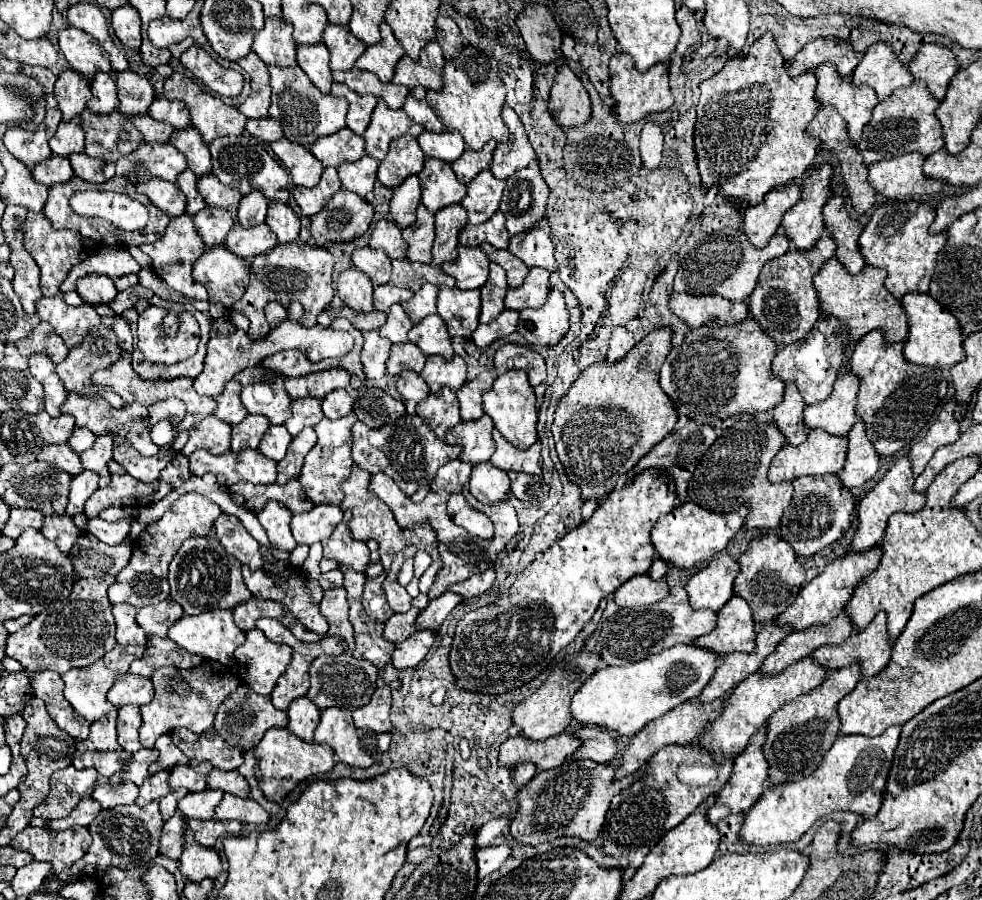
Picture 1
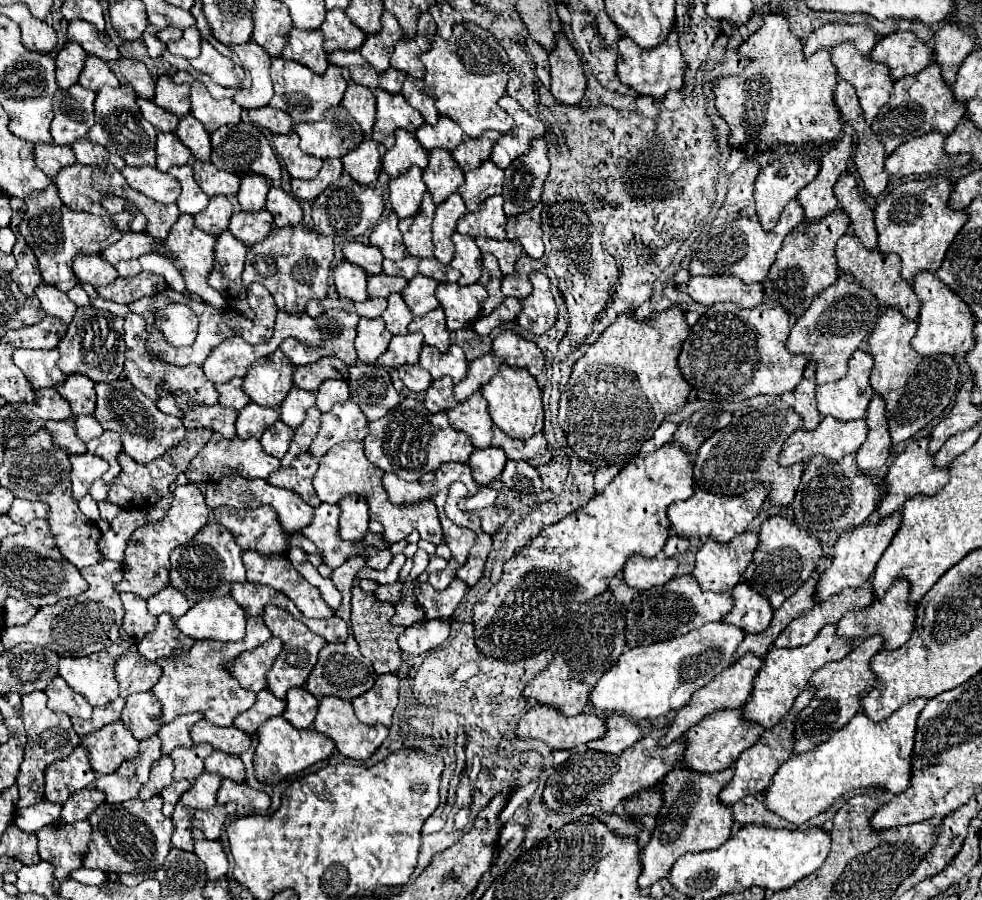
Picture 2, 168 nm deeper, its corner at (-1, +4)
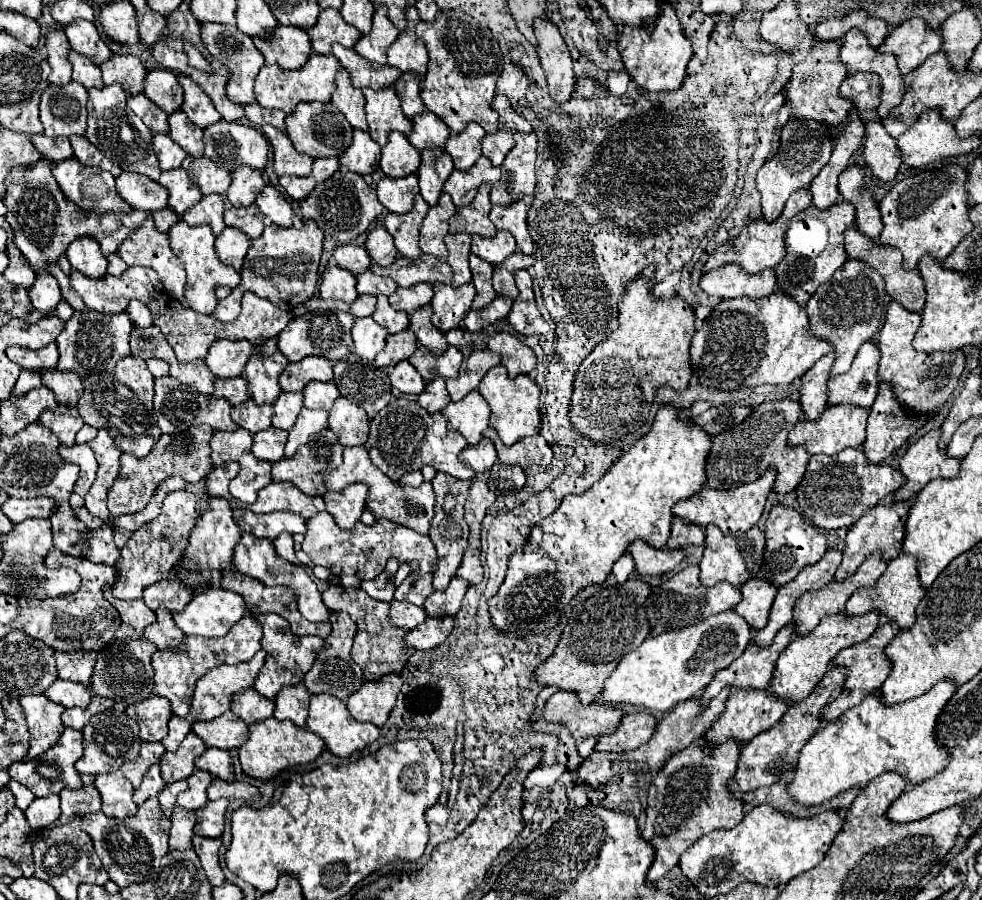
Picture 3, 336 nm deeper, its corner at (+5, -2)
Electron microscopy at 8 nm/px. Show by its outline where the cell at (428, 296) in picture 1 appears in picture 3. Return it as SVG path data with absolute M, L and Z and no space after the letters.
M418 283L414 287L398 287L394 295L390 295L390 305L398 311L404 311L408 315L412 315L416 309L422 309L424 305L428 305L432 301L432 285L430 283Z

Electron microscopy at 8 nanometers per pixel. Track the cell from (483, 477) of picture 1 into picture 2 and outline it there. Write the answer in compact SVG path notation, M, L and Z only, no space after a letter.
M498 447L476 449L468 461L472 469L472 477L480 483L480 487L490 485L494 479L498 479L500 471L504 469L504 463L506 463L506 455Z

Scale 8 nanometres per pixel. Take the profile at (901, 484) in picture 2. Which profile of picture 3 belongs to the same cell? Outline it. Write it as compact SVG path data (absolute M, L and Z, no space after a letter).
M940 429L928 431L914 441L900 459L900 473L906 477L906 485L894 491L894 503L912 501L918 491L932 479L954 479L960 471L960 461L950 459L938 449Z

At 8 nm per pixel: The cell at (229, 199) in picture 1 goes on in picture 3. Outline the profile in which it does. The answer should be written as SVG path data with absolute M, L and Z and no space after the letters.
M186 157L182 167L186 169L188 177L200 187L202 195L212 195L212 193L224 195L230 187L230 173L212 163L208 157L200 159Z

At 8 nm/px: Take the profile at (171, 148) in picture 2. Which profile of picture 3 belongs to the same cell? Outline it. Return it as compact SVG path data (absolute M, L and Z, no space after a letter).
M162 133L154 135L154 151L160 161L162 171L178 169L182 165L182 161L186 159L184 149L180 149L168 135L162 135Z

